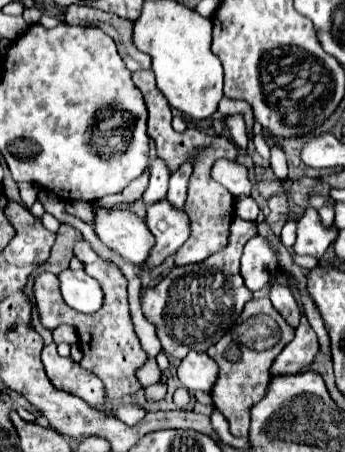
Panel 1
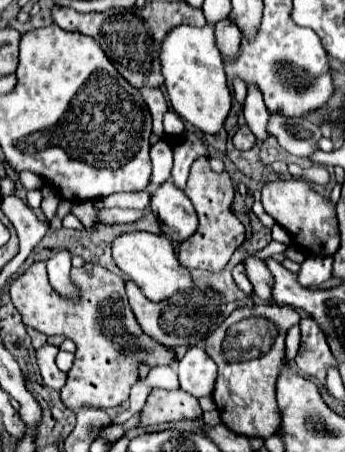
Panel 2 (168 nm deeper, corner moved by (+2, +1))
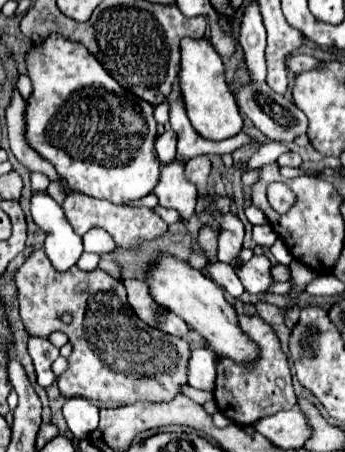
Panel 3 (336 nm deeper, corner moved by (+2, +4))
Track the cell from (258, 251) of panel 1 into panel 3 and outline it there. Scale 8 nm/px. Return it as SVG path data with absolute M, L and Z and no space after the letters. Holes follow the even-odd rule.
M207 260L207 266L205 266L203 274L235 298L239 298L245 292L245 288L241 288L241 282L237 280L237 274L235 274L231 264L223 264L223 262L217 262L217 260L215 262Z

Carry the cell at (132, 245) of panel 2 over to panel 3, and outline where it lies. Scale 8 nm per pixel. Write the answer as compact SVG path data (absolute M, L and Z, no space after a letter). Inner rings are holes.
M163 256L157 266L149 272L151 296L157 302L177 316L181 316L193 330L197 330L211 352L223 358L231 358L237 364L253 364L259 358L259 346L249 336L245 336L239 328L237 310L225 300L223 290L205 278L197 268L187 262L175 260L173 256Z

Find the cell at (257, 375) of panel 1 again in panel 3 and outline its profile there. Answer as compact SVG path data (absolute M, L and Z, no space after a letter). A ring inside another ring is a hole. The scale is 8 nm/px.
M243 316L241 328L245 328L247 336L253 336L261 348L261 360L253 364L253 368L241 368L231 360L219 358L217 360L217 384L215 384L215 402L219 412L223 412L235 424L253 424L265 416L277 414L281 410L291 410L297 404L293 384L291 384L291 370L287 364L287 356L281 350L279 338L273 328L257 316Z

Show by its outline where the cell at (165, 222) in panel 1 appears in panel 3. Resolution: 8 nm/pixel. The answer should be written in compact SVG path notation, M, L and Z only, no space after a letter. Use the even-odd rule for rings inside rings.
M171 160L169 164L163 164L161 180L155 188L155 194L159 196L159 204L167 208L175 208L181 212L183 220L187 220L195 212L197 204L197 186L185 176L185 162L183 160Z

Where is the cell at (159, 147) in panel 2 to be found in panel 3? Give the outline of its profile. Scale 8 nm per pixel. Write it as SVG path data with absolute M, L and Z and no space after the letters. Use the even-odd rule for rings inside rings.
M167 130L165 134L157 136L155 140L155 150L159 154L159 160L167 164L169 160L175 158L175 146L177 146L177 134L173 130Z

